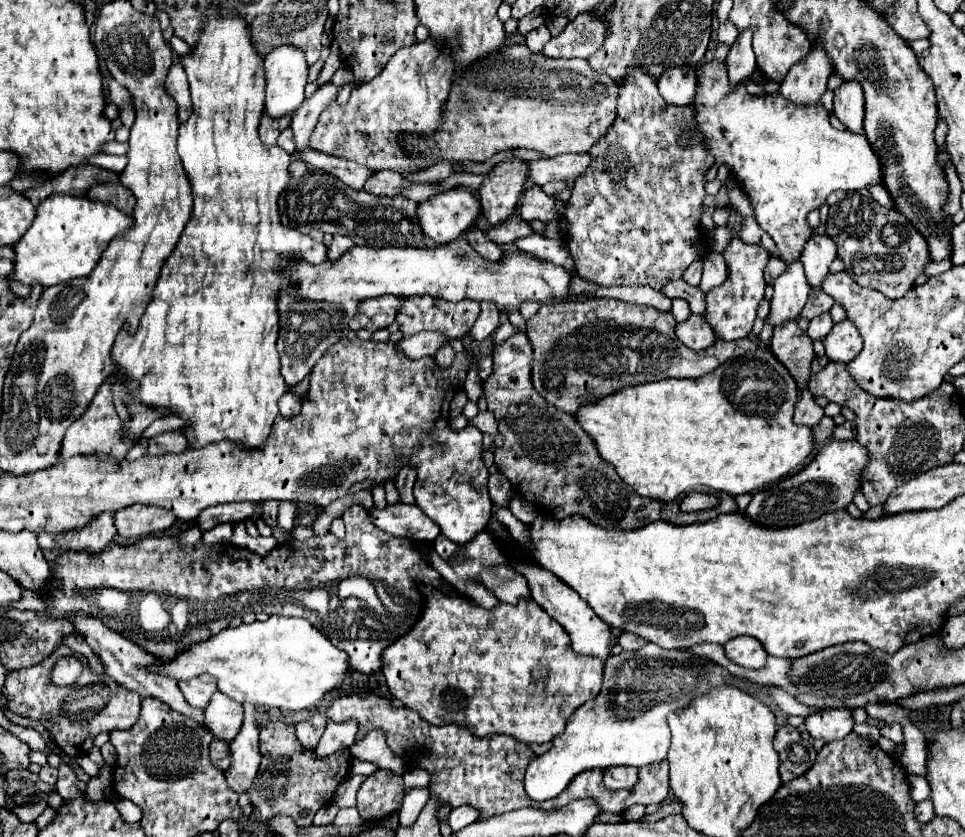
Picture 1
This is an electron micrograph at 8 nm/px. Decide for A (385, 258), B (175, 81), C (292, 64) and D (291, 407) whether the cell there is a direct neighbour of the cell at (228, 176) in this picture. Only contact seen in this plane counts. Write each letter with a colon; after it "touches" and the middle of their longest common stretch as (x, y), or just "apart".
A: touches (278, 330)
B: touches (188, 84)
C: touches (264, 84)
D: touches (279, 400)

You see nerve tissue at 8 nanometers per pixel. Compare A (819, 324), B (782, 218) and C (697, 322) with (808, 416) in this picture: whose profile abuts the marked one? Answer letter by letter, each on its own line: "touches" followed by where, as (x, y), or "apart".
A: apart
B: apart
C: apart

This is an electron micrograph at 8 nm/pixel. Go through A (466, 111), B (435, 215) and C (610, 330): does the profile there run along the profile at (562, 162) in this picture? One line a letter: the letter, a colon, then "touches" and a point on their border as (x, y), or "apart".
A: touches (566, 153)
B: apart
C: apart

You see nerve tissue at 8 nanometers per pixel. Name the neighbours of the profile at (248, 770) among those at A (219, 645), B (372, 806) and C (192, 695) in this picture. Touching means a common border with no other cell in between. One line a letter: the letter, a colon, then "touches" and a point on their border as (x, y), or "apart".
A: touches (252, 704)
B: apart
C: apart

